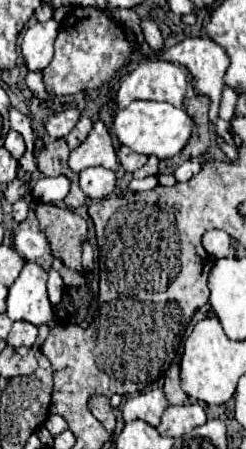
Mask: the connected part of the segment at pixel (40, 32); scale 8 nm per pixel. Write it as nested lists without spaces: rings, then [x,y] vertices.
[[[49,19],[45,23],[35,23],[23,35],[21,53],[29,71],[43,71],[53,59],[53,43],[59,31],[59,23]]]

